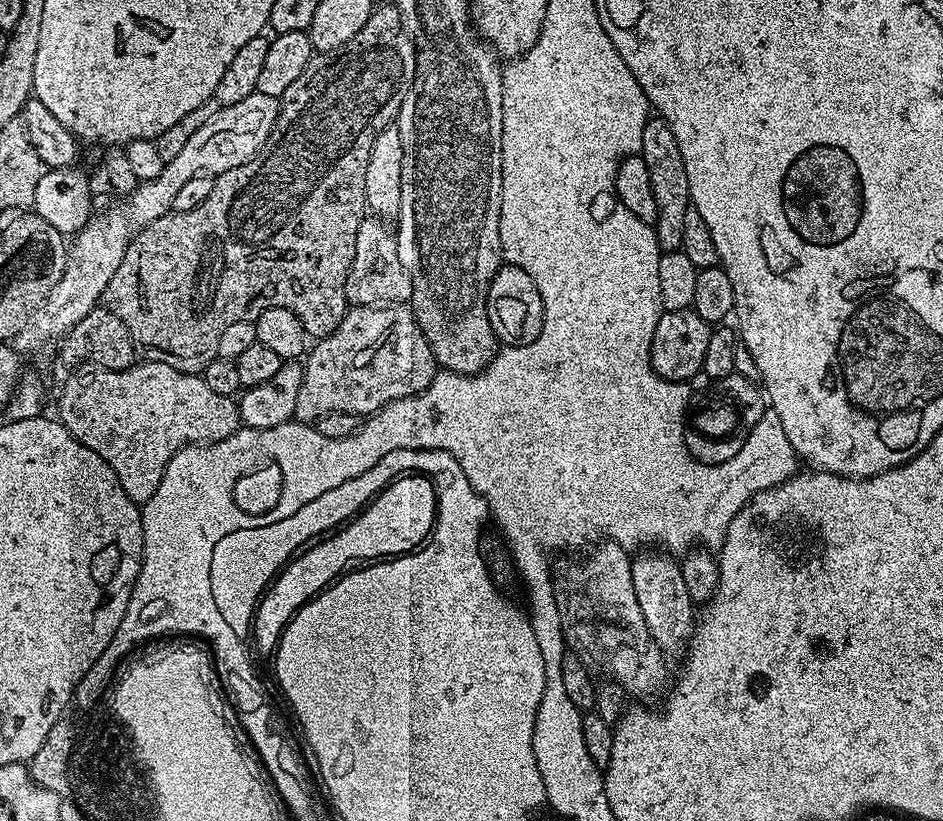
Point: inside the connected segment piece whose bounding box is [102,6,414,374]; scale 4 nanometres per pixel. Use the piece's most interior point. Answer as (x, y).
(279, 231)

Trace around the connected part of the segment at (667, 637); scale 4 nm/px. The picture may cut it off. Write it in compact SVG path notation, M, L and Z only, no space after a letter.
M641 551L632 561L632 581L634 594L638 594L638 606L642 606L642 618L646 618L652 641L665 654L683 653L692 639L698 612L690 598L690 590L686 590L686 578L682 578L680 564L663 551Z

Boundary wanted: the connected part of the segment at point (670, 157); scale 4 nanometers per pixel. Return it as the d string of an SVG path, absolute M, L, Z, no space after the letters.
M649 119L646 130L642 130L642 146L638 154L646 162L646 170L650 170L650 190L654 190L654 202L658 206L654 227L661 253L679 252L682 230L686 226L686 210L690 207L690 182L686 182L686 162L682 162L682 150L678 150L674 130L670 130L664 120Z

